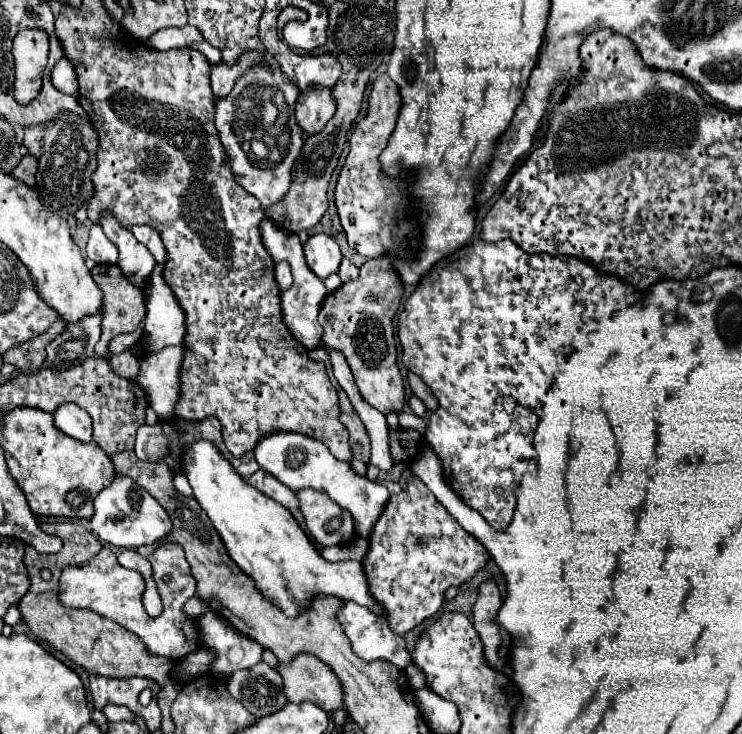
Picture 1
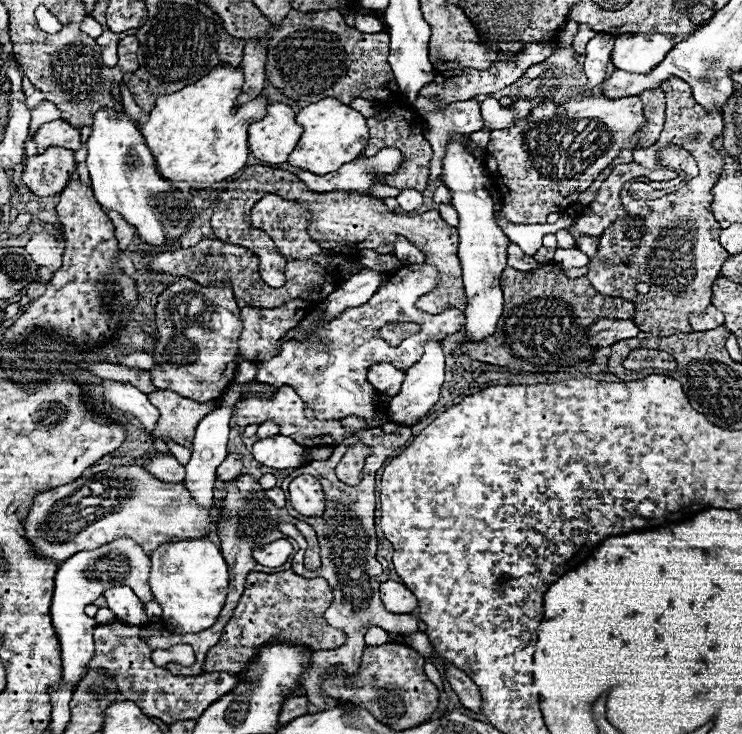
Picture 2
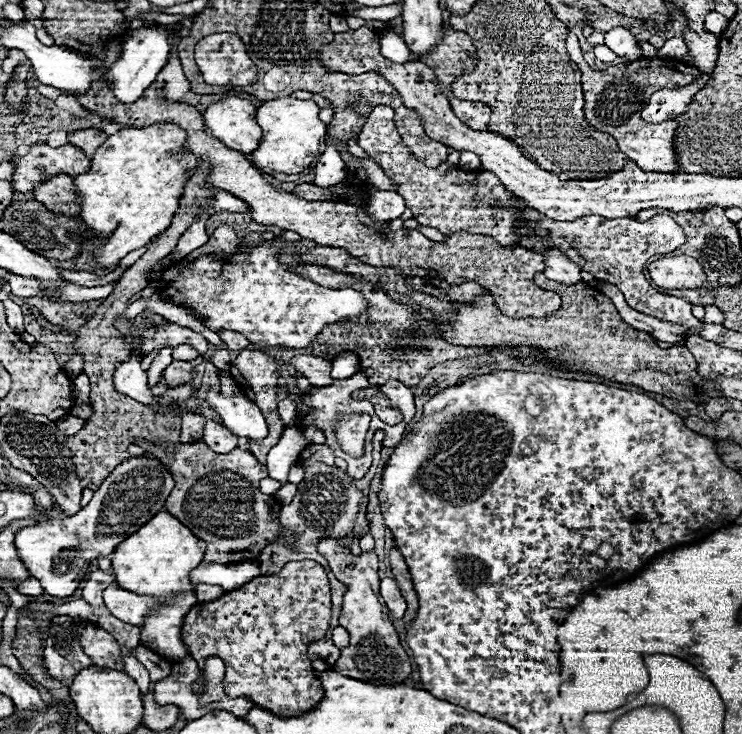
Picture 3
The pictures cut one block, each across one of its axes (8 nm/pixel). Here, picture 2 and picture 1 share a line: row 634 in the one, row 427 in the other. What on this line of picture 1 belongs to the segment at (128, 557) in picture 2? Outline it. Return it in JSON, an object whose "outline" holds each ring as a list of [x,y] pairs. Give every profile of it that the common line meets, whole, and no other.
{"outline":[[[62,404],[54,412],[54,424],[58,430],[62,430],[66,436],[74,440],[80,442],[92,440],[92,418],[76,404]]]}

